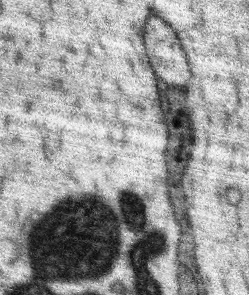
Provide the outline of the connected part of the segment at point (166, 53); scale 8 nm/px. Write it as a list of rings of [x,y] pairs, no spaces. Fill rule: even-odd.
[[[151,16],[145,32],[145,48],[155,74],[167,84],[183,86],[189,78],[189,64],[173,28],[159,16]]]

